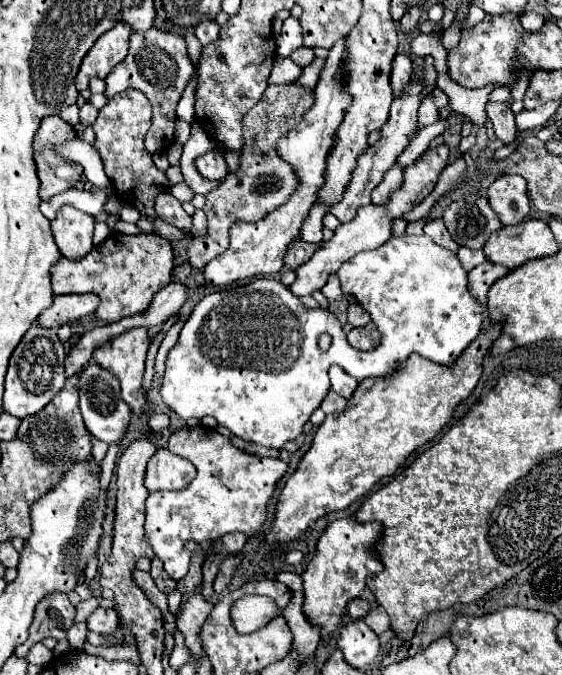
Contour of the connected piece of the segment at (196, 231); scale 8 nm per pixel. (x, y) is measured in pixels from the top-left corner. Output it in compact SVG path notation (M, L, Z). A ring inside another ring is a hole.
M195 212L193 214L193 226L191 226L191 236L205 236L205 214L203 212Z

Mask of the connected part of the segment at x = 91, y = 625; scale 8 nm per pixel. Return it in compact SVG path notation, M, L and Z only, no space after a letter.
M97 608L87 618L87 630L91 630L91 632L113 636L113 634L117 634L117 628L119 628L117 614L113 610L109 610L109 608Z

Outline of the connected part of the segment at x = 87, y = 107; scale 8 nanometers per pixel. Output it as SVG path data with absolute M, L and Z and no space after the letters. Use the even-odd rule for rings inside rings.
M85 102L85 104L81 106L79 116L81 116L81 122L83 122L85 126L91 126L91 124L95 122L95 118L97 118L97 108L93 108L93 104Z

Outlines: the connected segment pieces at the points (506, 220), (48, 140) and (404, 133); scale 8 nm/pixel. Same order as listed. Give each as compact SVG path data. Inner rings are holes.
M501 174L495 178L487 190L487 198L505 226L519 224L529 216L527 182L517 174Z
M47 116L41 120L41 126L37 130L33 148L35 148L35 164L37 164L37 174L41 180L39 196L43 200L49 200L51 196L65 192L79 182L83 174L83 166L71 160L61 158L55 148L59 144L65 144L69 140L75 140L77 132L73 130L71 124L63 122L59 116Z
M409 84L405 94L399 98L399 100L393 100L391 104L391 116L387 120L387 124L381 128L381 140L375 142L373 146L367 148L367 152L363 152L357 160L357 168L353 170L353 176L351 176L351 182L349 186L345 188L343 192L343 198L341 202L337 202L335 206L331 206L331 214L335 214L339 218L339 222L349 222L355 218L355 212L359 206L365 206L371 202L371 190L383 180L383 174L395 164L397 156L409 146L409 136L411 132L417 130L417 108L421 104L419 100L419 92L423 88L419 84Z

